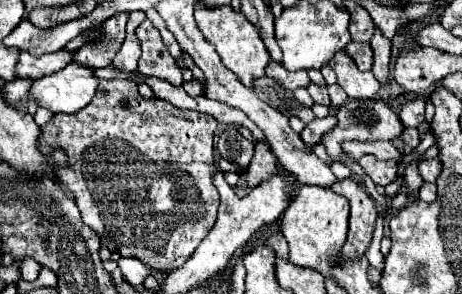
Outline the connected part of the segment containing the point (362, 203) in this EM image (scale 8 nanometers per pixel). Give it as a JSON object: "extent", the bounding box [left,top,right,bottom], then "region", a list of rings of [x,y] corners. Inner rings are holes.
{"extent":[331,179,379,261],"region":[[[339,179],[339,183],[333,183],[331,189],[335,193],[347,197],[347,201],[351,205],[349,233],[347,233],[347,241],[341,247],[339,255],[341,255],[343,261],[345,259],[349,259],[349,261],[361,259],[361,257],[365,257],[365,251],[371,245],[371,237],[373,237],[373,231],[375,231],[375,221],[379,217],[375,201],[353,179]]]}

